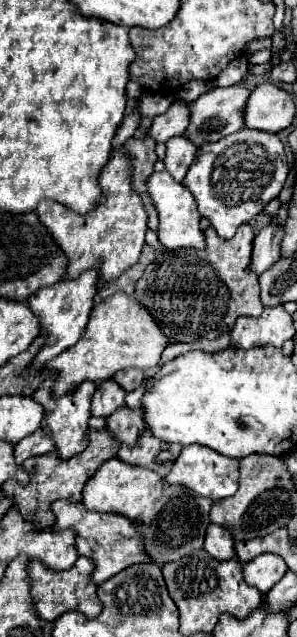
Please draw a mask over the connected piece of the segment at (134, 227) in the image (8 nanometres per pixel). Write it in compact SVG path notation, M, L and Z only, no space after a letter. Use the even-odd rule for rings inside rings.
M117 147L103 167L99 176L99 185L102 188L101 201L87 213L79 215L61 203L45 199L37 207L37 215L41 223L51 231L53 239L59 241L59 247L69 257L69 267L65 279L73 279L81 275L85 269L95 265L101 267L101 281L111 281L119 277L125 269L137 263L141 249L145 245L145 231L147 231L147 211L143 207L141 197L131 187L131 163L127 159L125 147Z

